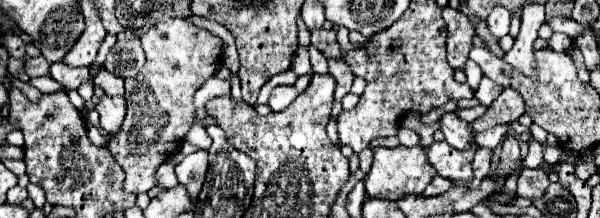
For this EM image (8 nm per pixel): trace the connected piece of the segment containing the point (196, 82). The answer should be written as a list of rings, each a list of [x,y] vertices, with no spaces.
[[[172,18],[158,22],[152,26],[146,34],[140,36],[142,48],[146,52],[146,64],[138,72],[138,76],[126,80],[126,120],[122,124],[122,130],[108,140],[108,150],[114,154],[118,164],[122,166],[126,178],[124,178],[124,190],[132,194],[148,192],[154,186],[154,172],[156,168],[166,162],[178,144],[182,142],[182,132],[188,132],[194,118],[196,118],[196,106],[192,102],[194,92],[200,88],[202,82],[206,82],[214,70],[222,64],[222,42],[214,34],[210,34],[204,28],[192,26],[182,18]]]

